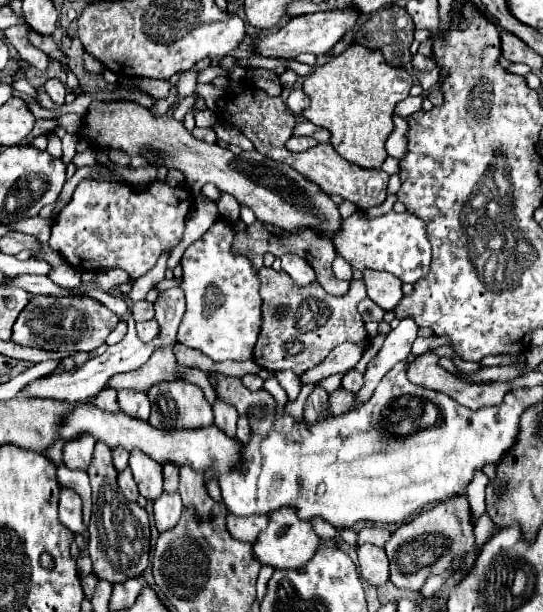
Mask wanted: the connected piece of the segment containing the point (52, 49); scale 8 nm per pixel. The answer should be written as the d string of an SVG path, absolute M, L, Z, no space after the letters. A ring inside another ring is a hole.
M27 29L27 35L29 35L29 41L31 41L37 49L41 49L43 53L47 53L47 55L49 55L49 57L53 57L55 61L63 63L65 71L69 71L67 61L65 61L65 57L63 57L63 53L57 49L57 45L55 45L53 37L49 37L49 35L41 35L41 33L35 33L33 29Z

